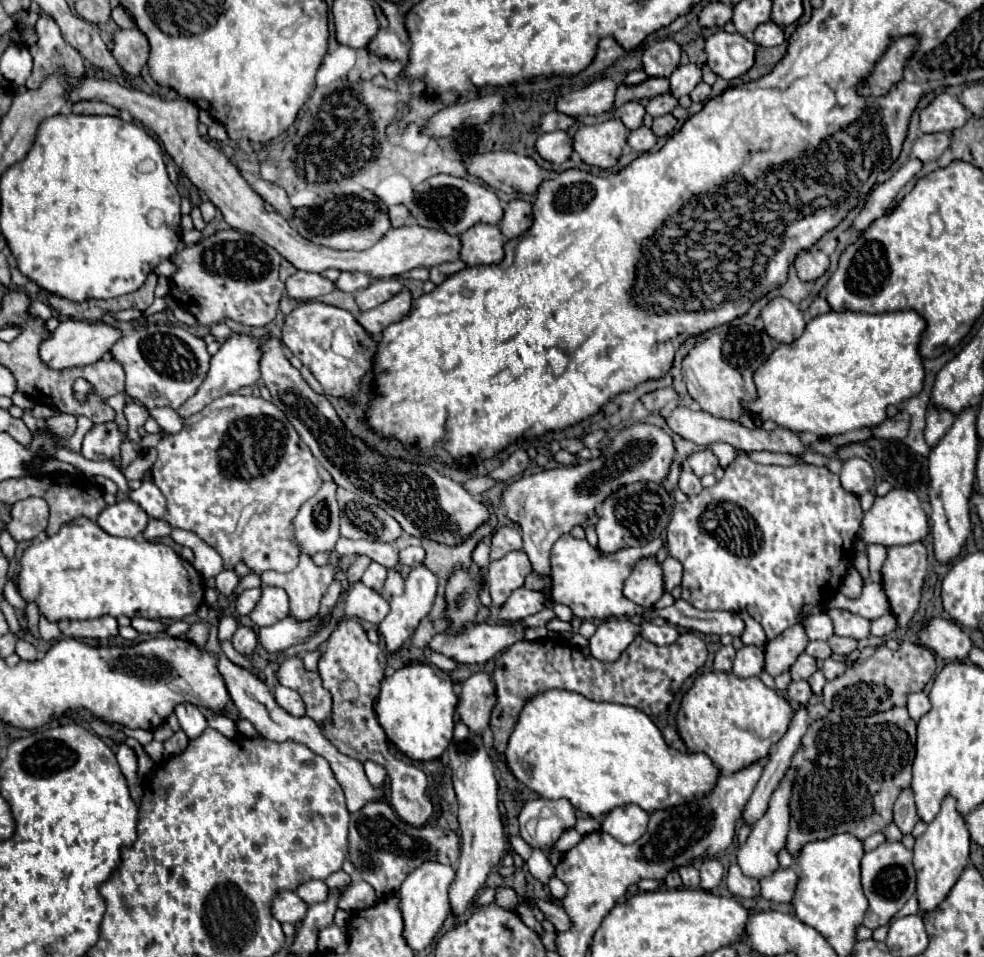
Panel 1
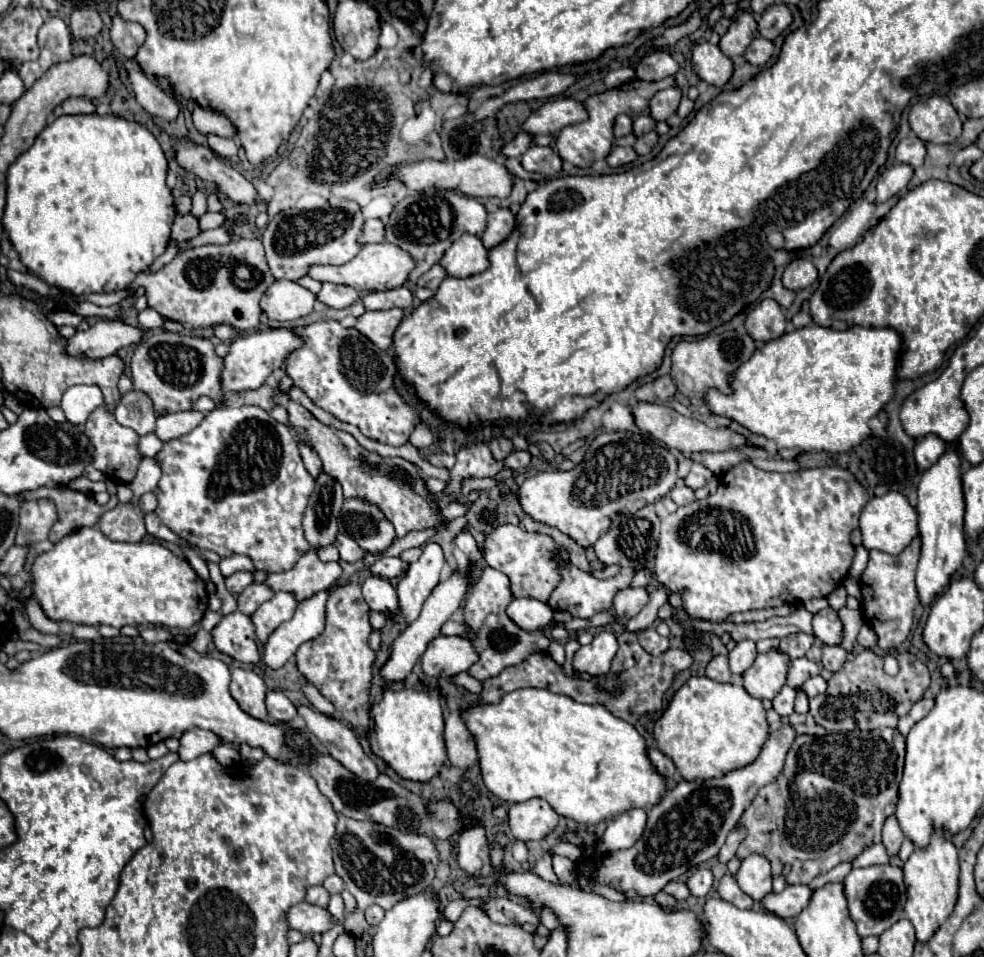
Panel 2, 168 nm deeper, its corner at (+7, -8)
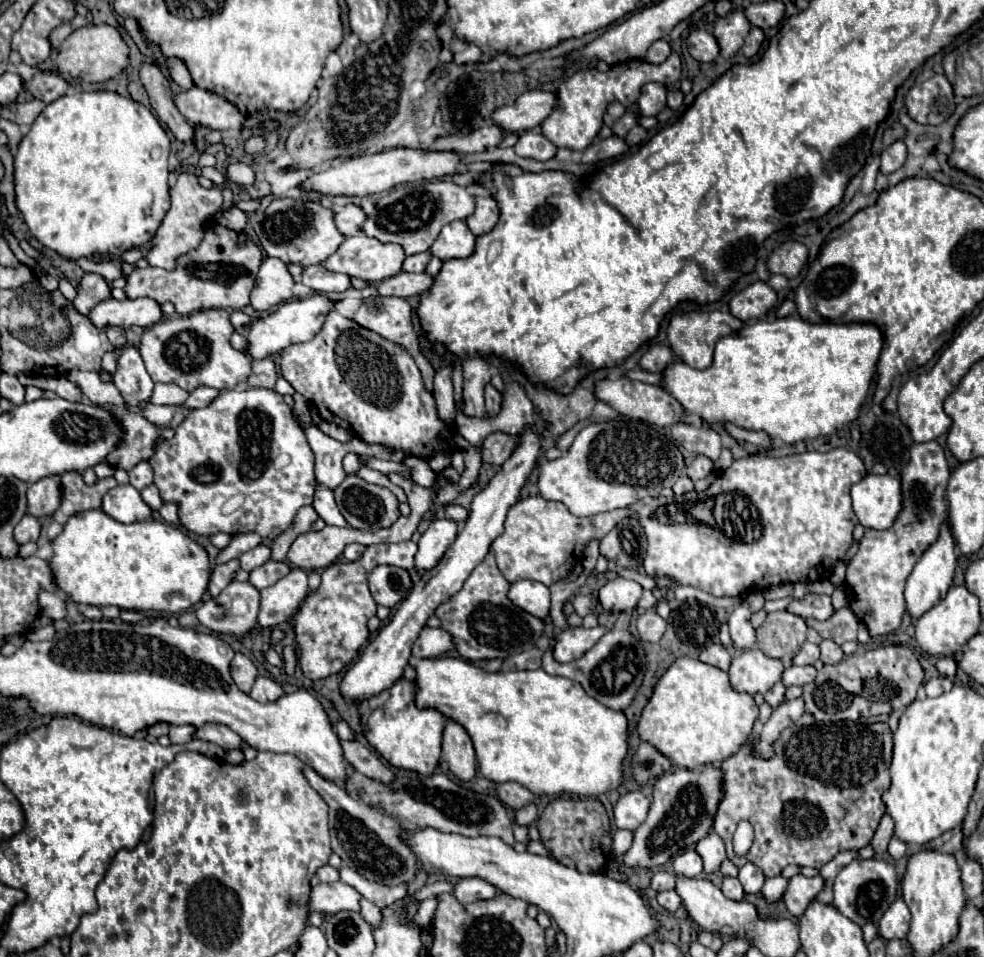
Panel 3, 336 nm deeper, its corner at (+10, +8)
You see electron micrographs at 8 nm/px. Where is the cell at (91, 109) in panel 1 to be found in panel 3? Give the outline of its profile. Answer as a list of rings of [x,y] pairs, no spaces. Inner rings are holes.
[[[37,72],[31,78],[31,82],[27,82],[25,86],[37,100],[45,104],[61,98],[71,90],[71,84],[65,78],[61,78],[59,74],[47,74],[47,72]]]

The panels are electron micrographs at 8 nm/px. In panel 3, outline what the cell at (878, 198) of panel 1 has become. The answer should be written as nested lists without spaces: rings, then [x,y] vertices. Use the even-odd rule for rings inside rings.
[[[903,140],[893,142],[889,148],[881,152],[881,174],[891,174],[899,170],[905,164],[905,158],[907,158],[907,148]]]

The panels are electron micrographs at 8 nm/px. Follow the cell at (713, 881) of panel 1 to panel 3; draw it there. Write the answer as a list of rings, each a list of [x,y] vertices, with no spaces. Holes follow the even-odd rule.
[[[687,850],[673,860],[673,870],[683,878],[697,878],[703,872],[703,860],[695,850]]]

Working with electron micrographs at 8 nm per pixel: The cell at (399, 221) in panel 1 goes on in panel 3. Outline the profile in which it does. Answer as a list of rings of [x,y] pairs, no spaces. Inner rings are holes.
[[[347,204],[345,208],[341,208],[335,216],[337,228],[339,232],[343,232],[345,236],[355,236],[355,232],[363,230],[363,224],[367,220],[367,214],[363,212],[361,206],[357,204]]]

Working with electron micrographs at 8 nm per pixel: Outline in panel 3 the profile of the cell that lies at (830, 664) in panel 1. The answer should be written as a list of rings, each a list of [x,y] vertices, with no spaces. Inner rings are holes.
[[[791,666],[783,672],[781,682],[785,686],[805,686],[811,680],[815,680],[815,676],[817,676],[817,670],[813,666]]]

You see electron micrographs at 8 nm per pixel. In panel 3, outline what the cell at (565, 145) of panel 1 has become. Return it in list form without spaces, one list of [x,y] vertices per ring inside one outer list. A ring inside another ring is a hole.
[[[527,130],[519,136],[519,142],[515,144],[515,152],[519,156],[525,156],[525,158],[533,158],[533,160],[539,160],[539,162],[545,162],[545,160],[551,160],[557,152],[555,144],[551,144],[543,134],[539,132],[533,132],[533,130]]]

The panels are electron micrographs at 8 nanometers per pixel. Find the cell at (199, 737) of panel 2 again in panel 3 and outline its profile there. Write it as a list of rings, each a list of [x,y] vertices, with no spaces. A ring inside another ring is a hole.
[[[213,722],[203,724],[203,726],[197,726],[193,738],[195,738],[195,740],[207,740],[207,742],[219,744],[219,746],[225,748],[225,750],[241,748],[241,744],[243,744],[243,740],[241,740],[233,730],[229,730],[229,728],[223,726],[223,724],[213,724]]]

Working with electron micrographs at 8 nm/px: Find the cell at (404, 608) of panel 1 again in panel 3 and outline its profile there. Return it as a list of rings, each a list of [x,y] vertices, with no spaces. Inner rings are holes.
[[[433,520],[429,528],[421,534],[419,552],[415,554],[417,570],[433,570],[443,558],[445,550],[453,544],[457,536],[457,524],[451,520]]]

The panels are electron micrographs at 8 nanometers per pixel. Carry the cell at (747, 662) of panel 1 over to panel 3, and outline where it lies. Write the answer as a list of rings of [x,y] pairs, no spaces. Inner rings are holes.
[[[745,604],[737,606],[729,616],[729,632],[731,632],[733,648],[737,652],[753,648],[757,642],[757,636],[755,636],[755,630],[753,630],[749,618],[751,618],[751,612]]]

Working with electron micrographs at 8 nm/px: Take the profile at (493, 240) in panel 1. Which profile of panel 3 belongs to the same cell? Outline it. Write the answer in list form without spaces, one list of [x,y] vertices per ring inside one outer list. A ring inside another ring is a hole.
[[[453,220],[451,224],[443,226],[441,234],[431,246],[431,254],[443,262],[451,258],[469,258],[475,250],[475,240],[477,238],[469,230],[467,222]]]

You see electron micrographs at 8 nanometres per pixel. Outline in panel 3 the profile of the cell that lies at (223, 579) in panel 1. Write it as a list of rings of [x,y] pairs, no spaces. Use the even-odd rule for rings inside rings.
[[[259,544],[257,548],[253,548],[253,550],[249,550],[249,552],[245,552],[245,554],[239,556],[241,568],[247,570],[247,572],[251,572],[257,566],[261,566],[263,562],[267,562],[269,560],[269,554],[271,554],[271,548],[267,544]]]

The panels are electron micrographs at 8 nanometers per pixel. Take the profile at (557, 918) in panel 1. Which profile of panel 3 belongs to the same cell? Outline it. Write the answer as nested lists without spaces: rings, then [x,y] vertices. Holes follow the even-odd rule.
[[[461,878],[455,882],[455,890],[453,890],[455,898],[463,904],[469,904],[469,902],[475,902],[475,900],[491,900],[495,898],[499,892],[493,884],[489,884],[487,880],[483,878]]]

